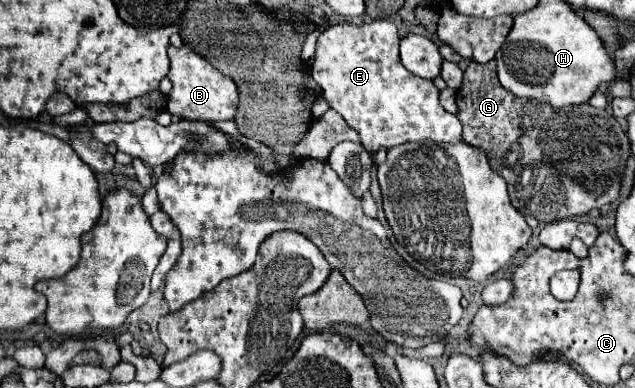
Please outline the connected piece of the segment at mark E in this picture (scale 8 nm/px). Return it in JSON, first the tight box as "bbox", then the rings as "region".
{"bbox":[311,20,461,152],"region":[[[375,20],[365,26],[355,24],[337,24],[329,26],[317,40],[315,62],[311,66],[313,80],[321,86],[323,98],[327,104],[337,110],[345,122],[361,134],[361,144],[367,152],[377,152],[379,146],[391,148],[403,142],[459,142],[461,140],[461,122],[457,116],[445,112],[439,104],[439,90],[431,80],[423,80],[411,74],[399,60],[399,32],[397,26],[389,20]]]}

